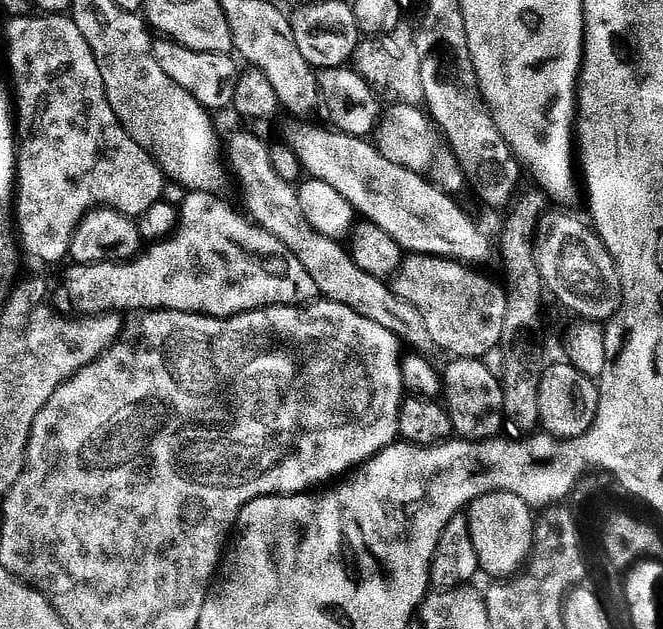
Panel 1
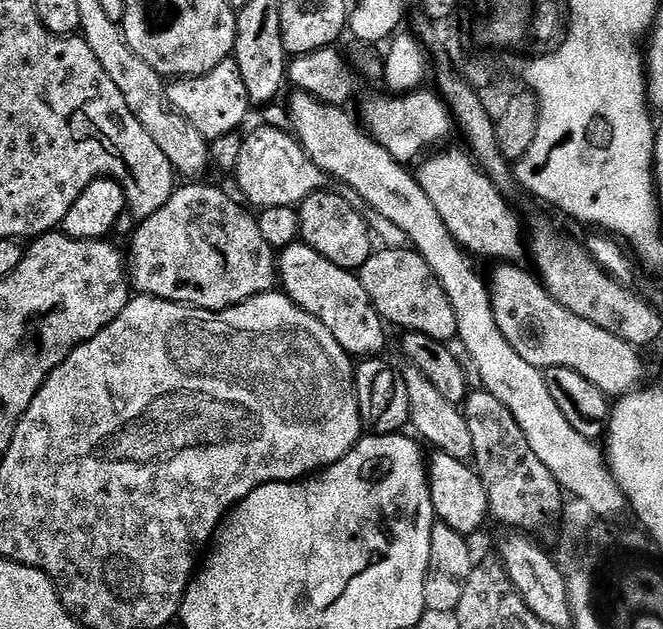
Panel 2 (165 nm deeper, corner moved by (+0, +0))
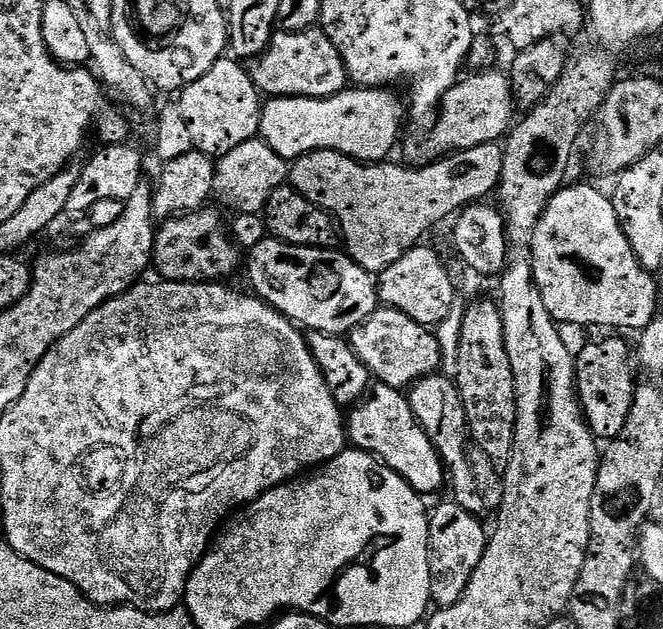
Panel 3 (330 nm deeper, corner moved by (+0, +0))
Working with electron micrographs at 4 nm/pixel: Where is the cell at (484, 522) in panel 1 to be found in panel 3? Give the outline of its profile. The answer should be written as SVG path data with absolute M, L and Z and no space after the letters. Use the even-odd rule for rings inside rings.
M381 383L376 393L373 394L372 400L365 404L360 404L353 410L352 416L346 420L346 436L349 441L352 440L357 449L361 452L373 452L379 456L384 463L389 464L400 476L406 478L408 483L421 494L436 492L440 487L445 487L446 465L440 457L440 451L436 448L436 443L431 439L427 429L416 420L416 414L412 409L411 399L403 391L392 388L390 385Z

